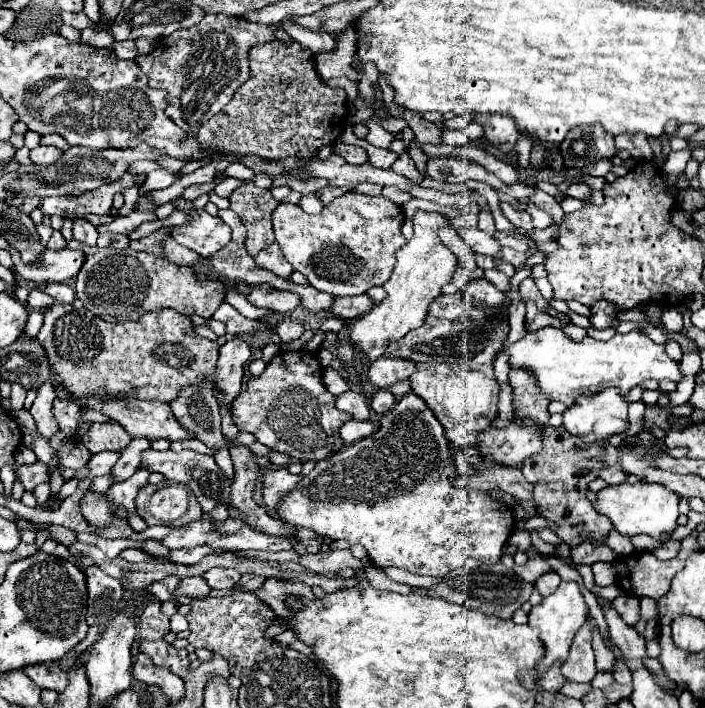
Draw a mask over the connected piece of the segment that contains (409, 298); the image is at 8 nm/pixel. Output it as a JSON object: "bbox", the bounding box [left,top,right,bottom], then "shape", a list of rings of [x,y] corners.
{"bbox":[350,210,458,360],"shape":[[[416,210],[412,222],[414,222],[414,236],[402,248],[396,250],[394,274],[384,284],[384,290],[388,292],[386,300],[376,304],[362,318],[358,318],[350,330],[350,338],[356,344],[360,344],[360,348],[366,352],[370,360],[380,358],[390,340],[398,340],[410,330],[420,328],[420,324],[428,314],[430,302],[442,294],[442,286],[448,284],[458,270],[456,256],[438,238],[438,230],[450,226],[450,218],[438,212]]]}

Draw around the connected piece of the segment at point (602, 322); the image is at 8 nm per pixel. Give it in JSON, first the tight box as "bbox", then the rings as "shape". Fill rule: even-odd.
{"bbox":[590,302,622,328],"shape":[[[596,302],[594,306],[590,306],[590,324],[594,328],[608,328],[608,326],[616,326],[618,324],[618,314],[622,310],[616,308],[616,304],[608,304],[608,302]]]}

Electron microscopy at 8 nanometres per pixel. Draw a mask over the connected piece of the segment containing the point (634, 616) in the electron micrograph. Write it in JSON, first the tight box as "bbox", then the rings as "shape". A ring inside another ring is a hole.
{"bbox":[612,594,640,626],"shape":[[[620,594],[612,606],[618,610],[618,614],[622,616],[622,620],[630,626],[634,626],[640,620],[640,600],[636,596],[628,596],[628,594]]]}

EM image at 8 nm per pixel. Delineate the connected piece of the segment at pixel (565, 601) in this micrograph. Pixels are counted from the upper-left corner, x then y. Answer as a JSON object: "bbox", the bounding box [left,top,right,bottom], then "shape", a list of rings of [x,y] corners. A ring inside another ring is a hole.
{"bbox":[528,580,588,672],"shape":[[[562,580],[554,594],[546,596],[538,606],[534,606],[530,610],[530,614],[528,614],[528,626],[540,630],[540,640],[546,646],[546,656],[538,664],[540,672],[544,672],[546,668],[550,668],[556,660],[566,660],[570,644],[572,644],[572,638],[578,632],[578,628],[586,622],[586,618],[588,618],[588,606],[584,602],[584,596],[582,596],[582,590],[580,590],[578,582],[574,582],[574,580],[570,580],[570,582]]]}

